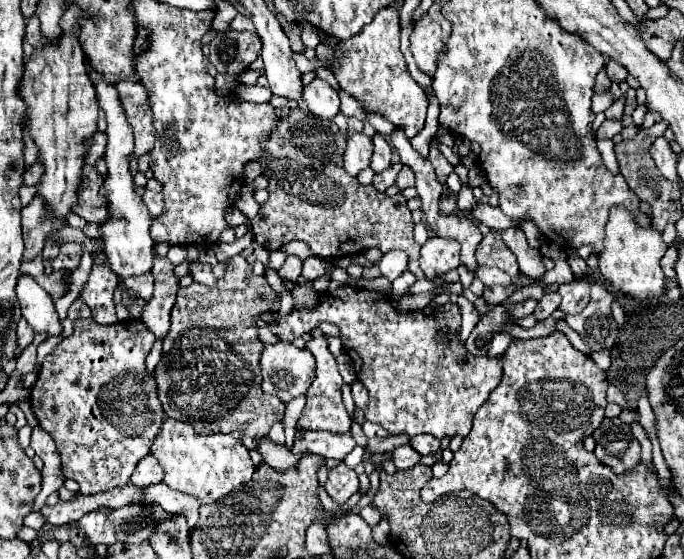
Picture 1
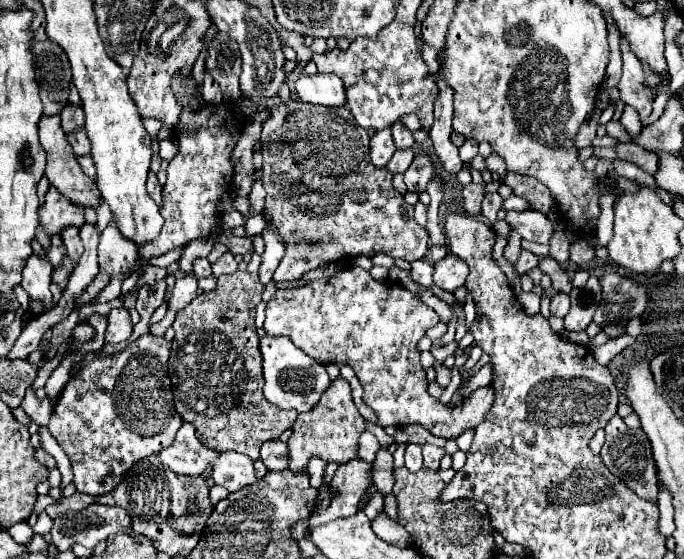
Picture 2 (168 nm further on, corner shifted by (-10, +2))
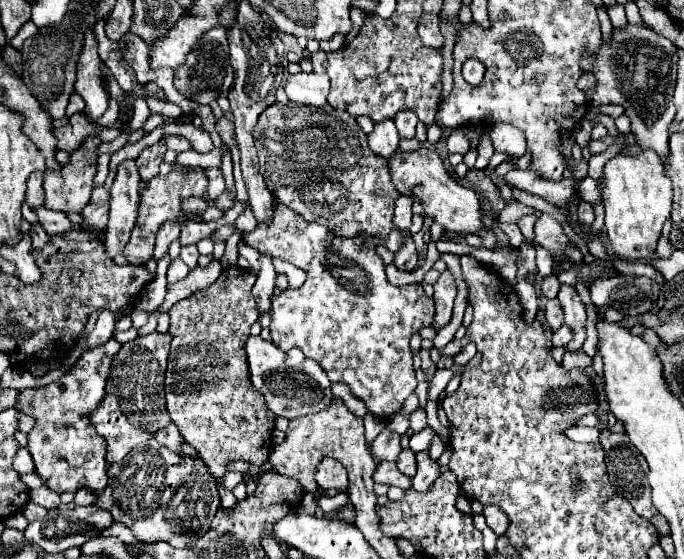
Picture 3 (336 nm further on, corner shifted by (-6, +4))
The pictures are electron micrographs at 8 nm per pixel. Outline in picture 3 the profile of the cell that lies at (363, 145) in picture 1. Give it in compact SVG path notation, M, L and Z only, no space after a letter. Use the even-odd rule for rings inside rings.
M388 119L388 121L380 121L374 125L372 133L368 135L368 145L370 149L380 155L380 157L390 157L396 149L398 149L398 143L400 143L400 135L398 135L398 129L394 125L394 119Z

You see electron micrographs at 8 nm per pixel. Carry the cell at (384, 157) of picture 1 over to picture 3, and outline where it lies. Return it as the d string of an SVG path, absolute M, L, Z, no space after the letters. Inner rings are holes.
M400 111L396 117L394 117L394 123L396 123L396 127L398 127L398 133L400 133L400 137L414 137L414 133L416 133L416 123L418 123L418 117L416 117L416 113L412 113L412 111Z

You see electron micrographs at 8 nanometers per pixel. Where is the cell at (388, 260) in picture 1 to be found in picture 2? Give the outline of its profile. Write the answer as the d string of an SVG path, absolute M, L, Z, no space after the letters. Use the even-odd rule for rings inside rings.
M418 259L418 261L412 261L410 263L412 269L410 269L410 277L414 283L418 285L424 285L424 287L430 287L432 285L432 265L424 259Z

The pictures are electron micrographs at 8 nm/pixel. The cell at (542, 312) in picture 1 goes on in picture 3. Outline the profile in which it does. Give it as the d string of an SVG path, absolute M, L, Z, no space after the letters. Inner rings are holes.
M550 299L550 301L546 303L546 307L544 307L544 325L546 325L546 329L552 331L552 333L564 325L564 313L562 313L562 309L560 309L558 299Z

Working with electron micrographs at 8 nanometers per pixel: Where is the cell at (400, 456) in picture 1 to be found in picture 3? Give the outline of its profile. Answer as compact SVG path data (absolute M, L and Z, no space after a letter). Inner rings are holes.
M404 449L400 455L398 455L398 461L396 461L398 469L408 475L408 477L414 477L416 475L416 457L414 457L414 451L412 449Z

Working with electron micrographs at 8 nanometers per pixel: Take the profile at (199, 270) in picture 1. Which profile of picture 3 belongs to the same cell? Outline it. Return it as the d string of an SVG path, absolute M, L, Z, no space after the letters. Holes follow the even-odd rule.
M186 245L186 247L182 247L182 251L180 251L180 259L190 267L190 269L194 269L196 267L196 259L198 259L198 249L196 249L196 245Z

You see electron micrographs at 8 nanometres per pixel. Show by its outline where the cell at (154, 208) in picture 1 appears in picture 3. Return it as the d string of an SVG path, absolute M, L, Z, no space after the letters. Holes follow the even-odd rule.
M158 141L156 145L150 145L150 147L142 149L142 153L136 159L142 181L150 181L152 177L158 175L158 167L164 161L164 153L166 153L166 143L164 141Z

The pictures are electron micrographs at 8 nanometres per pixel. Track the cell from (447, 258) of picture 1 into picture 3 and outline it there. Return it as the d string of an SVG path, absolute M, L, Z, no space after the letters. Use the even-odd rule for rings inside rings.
M446 269L440 273L436 285L434 285L434 301L436 301L436 313L432 327L438 331L440 327L448 325L452 319L452 307L454 307L454 297L456 297L456 283L452 273Z

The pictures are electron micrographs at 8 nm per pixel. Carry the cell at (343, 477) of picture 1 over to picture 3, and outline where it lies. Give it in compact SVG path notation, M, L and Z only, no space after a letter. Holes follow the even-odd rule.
M324 457L324 461L318 463L314 479L322 491L336 489L340 493L340 491L348 489L348 473L346 473L344 465L340 465L340 461L336 461L332 457Z

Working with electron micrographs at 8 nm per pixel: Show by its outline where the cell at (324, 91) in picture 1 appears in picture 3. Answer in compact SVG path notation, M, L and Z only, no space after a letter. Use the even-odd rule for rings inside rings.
M298 73L294 77L288 77L284 91L288 99L298 105L324 107L328 91L330 91L330 81L326 75Z

